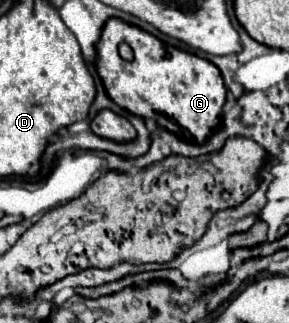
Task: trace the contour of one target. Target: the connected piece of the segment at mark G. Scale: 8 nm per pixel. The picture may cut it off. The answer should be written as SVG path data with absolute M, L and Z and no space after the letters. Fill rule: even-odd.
M110 18L102 30L100 40L96 42L94 64L106 94L120 108L132 112L134 116L156 120L158 126L174 132L186 142L202 144L220 122L222 106L226 100L226 86L220 70L196 54L174 46L166 48L160 38L138 26L126 24L120 18ZM120 42L128 42L132 46L132 62L120 58Z

